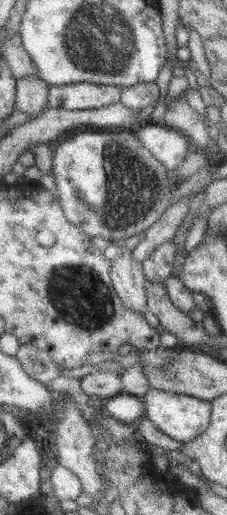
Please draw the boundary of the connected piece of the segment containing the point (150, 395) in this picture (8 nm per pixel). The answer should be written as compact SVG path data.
M150 388L140 398L144 416L181 444L195 439L209 425L209 402L197 397Z

